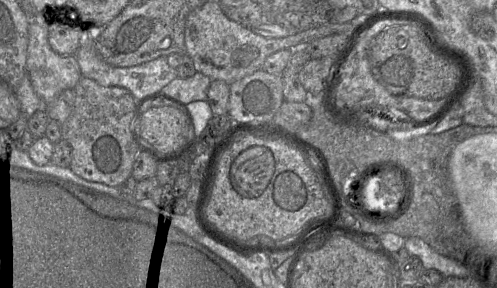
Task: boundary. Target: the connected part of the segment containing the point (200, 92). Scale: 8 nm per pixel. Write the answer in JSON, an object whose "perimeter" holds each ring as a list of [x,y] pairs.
{"perimeter":[[[196,72],[188,78],[175,78],[162,89],[162,92],[184,105],[194,101],[206,101],[211,81],[203,73]]]}

